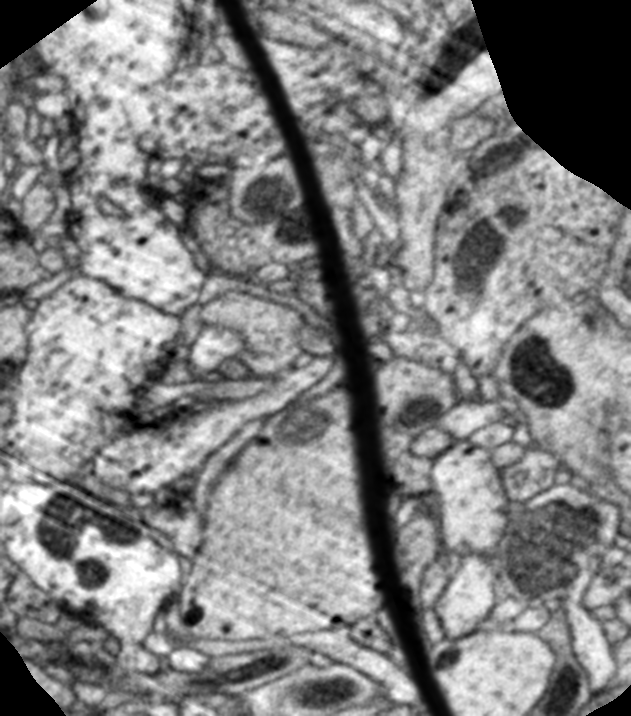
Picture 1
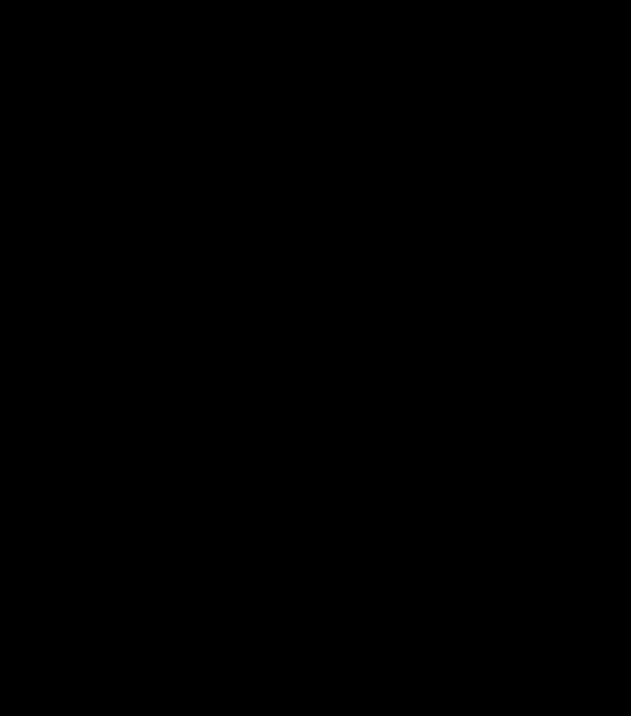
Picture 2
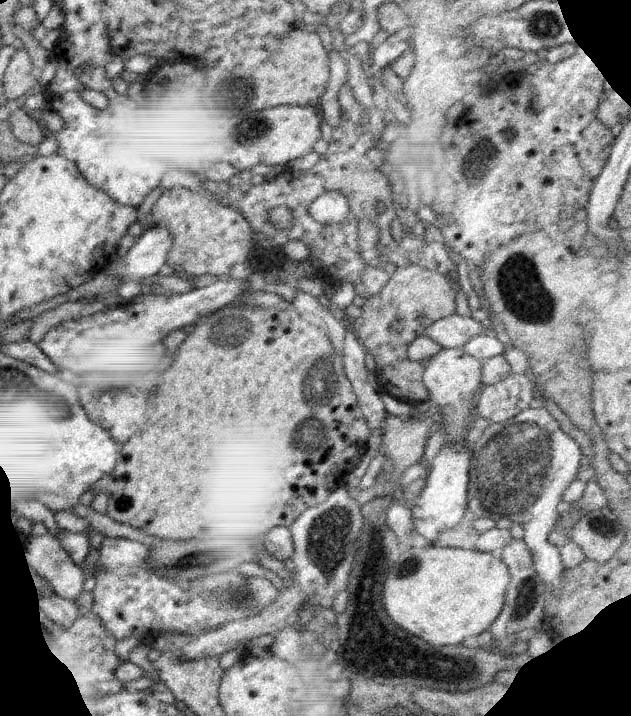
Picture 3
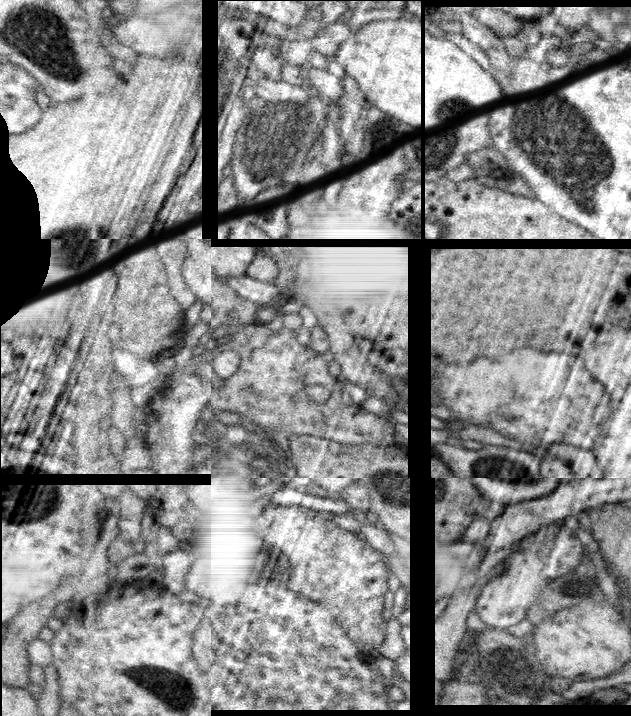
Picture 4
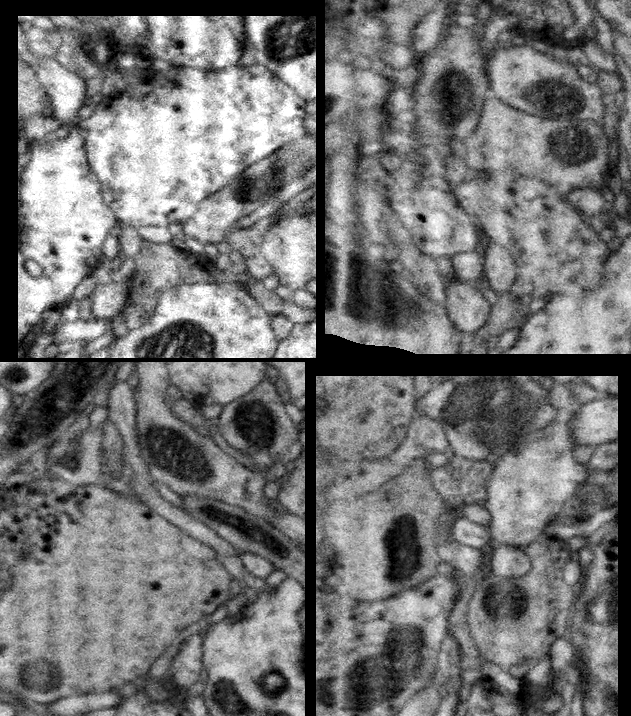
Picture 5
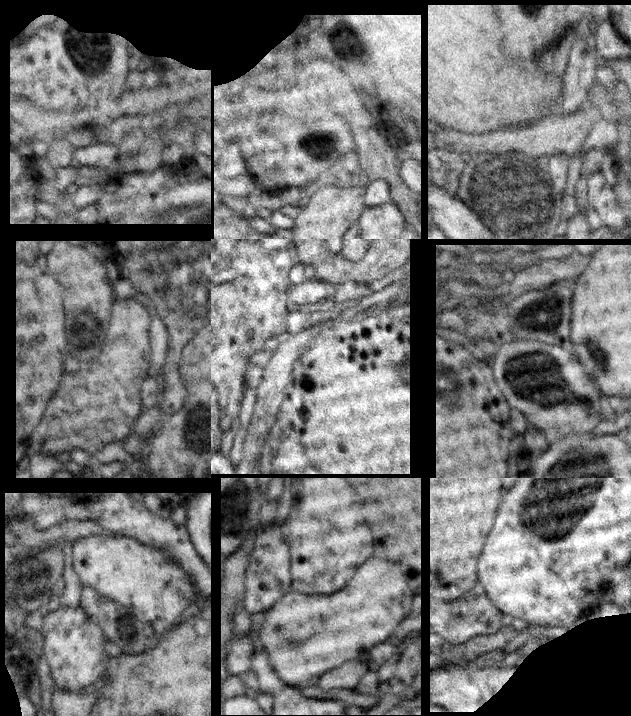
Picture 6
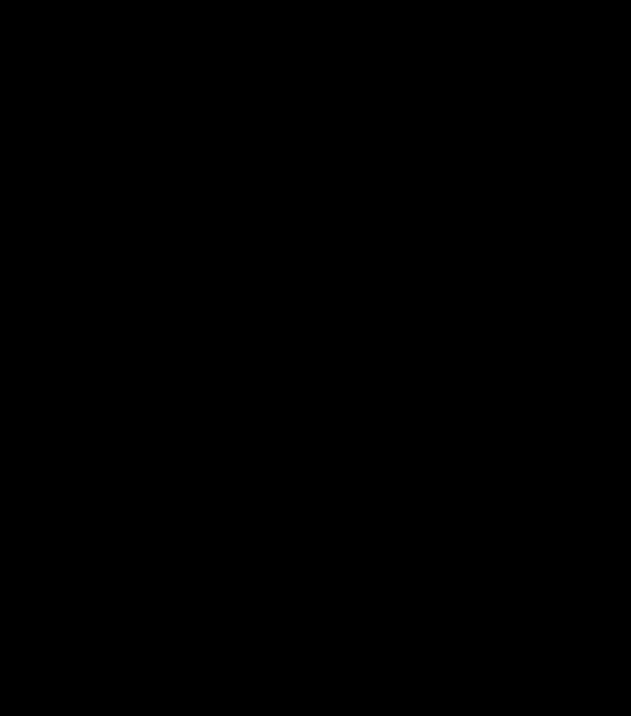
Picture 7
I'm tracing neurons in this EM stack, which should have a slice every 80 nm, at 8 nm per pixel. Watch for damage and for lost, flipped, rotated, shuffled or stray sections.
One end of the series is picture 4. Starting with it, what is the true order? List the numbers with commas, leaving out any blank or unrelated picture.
4, 6, 3, 1, 5

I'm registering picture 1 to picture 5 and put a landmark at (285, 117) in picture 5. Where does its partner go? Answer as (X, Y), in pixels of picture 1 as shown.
(15, 462)

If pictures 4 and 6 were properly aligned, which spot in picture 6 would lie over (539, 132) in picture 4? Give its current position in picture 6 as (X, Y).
(574, 477)

